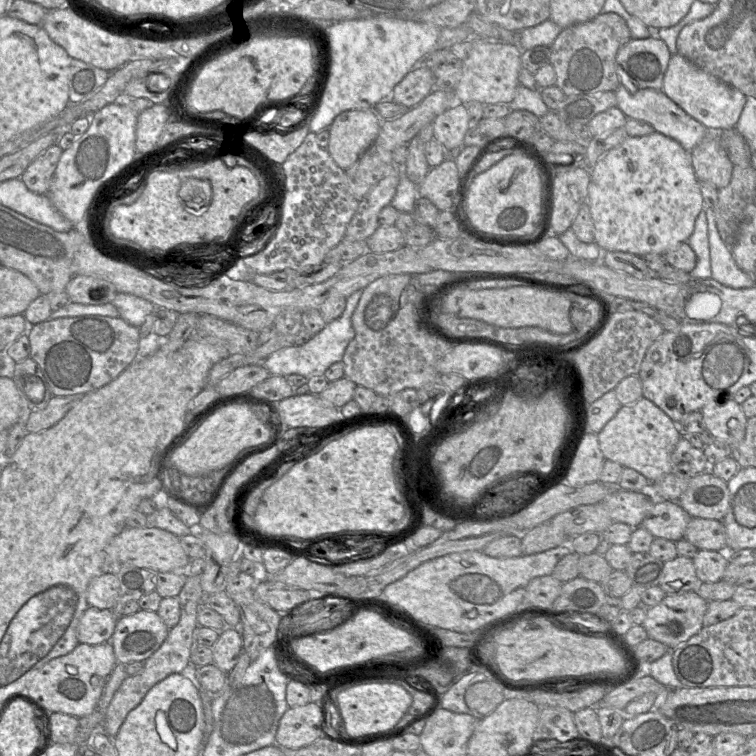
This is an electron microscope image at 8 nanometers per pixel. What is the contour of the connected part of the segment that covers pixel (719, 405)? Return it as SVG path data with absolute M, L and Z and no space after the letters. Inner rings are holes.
M734 399L710 401L701 412L705 429L715 439L728 445L738 444L744 439L748 418Z

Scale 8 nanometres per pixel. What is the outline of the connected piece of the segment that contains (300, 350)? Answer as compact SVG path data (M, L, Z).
M362 290L350 294L346 298L343 313L337 319L327 323L324 329L314 335L308 342L302 345L284 347L272 353L261 364L269 371L270 375L286 377L290 374L299 374L307 379L323 375L333 363L342 361L345 349L354 337L351 317L361 296Z

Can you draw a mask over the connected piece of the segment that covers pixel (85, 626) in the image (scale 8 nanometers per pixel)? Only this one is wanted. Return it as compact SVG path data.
M88 606L77 626L78 642L85 644L110 642L117 619L111 609Z

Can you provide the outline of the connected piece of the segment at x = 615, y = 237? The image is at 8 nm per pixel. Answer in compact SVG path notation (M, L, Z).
M653 132L644 136L629 136L616 147L608 150L591 168L590 182L588 185L587 204L594 226L594 242L607 251L623 251L638 256L647 254L662 254L674 249L678 244L686 242L694 230L697 216L703 210L703 198L690 158L687 152L674 139L659 132Z

